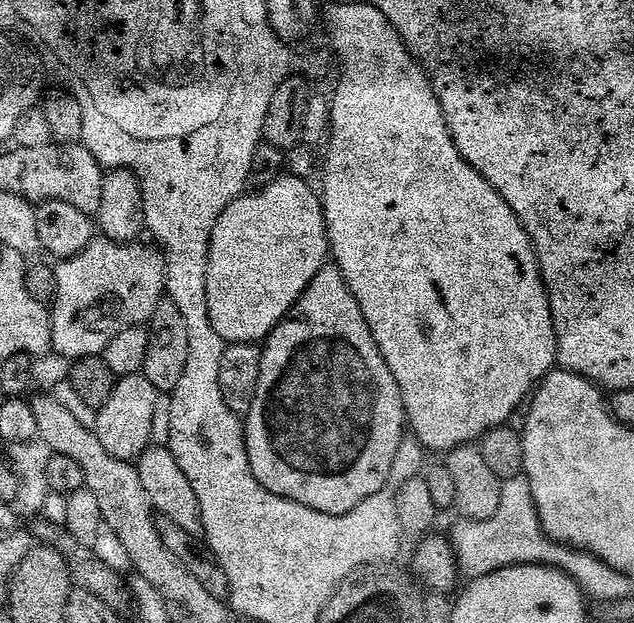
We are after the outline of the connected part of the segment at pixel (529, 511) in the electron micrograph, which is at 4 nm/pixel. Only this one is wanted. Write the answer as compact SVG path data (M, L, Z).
M523 475L501 482L499 509L491 519L486 522L458 520L456 524L451 542L458 571L466 582L478 581L480 577L516 565L546 565L572 579L586 598L593 599L605 589L607 570L603 562L580 549L558 545L541 530L529 480Z

